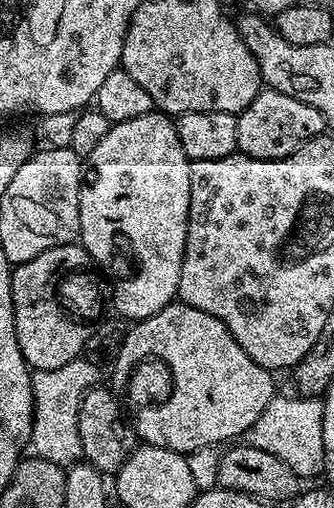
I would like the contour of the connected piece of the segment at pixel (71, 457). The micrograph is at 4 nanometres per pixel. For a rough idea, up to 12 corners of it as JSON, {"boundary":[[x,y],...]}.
{"boundary":[[92,361],[32,373],[33,454],[65,467],[84,456],[82,399]]}

